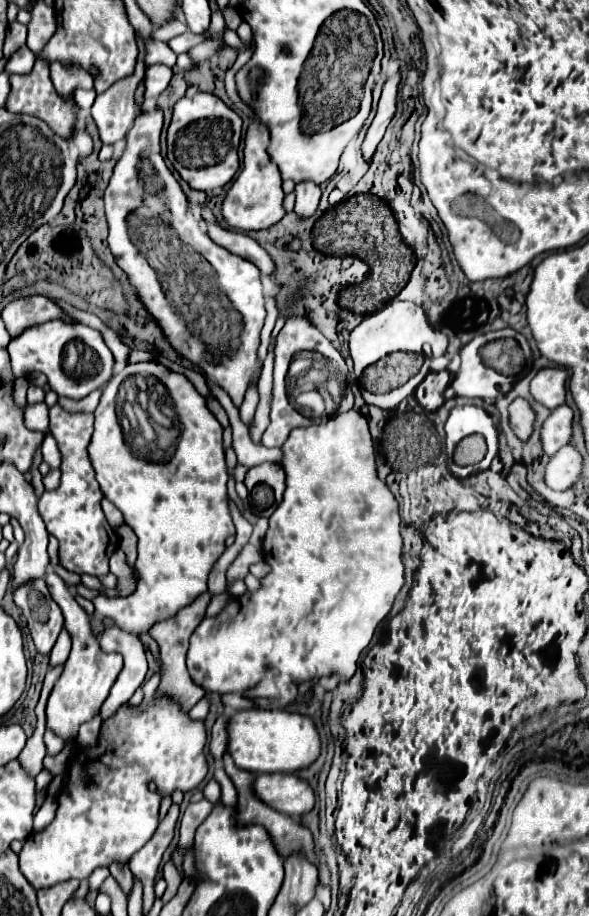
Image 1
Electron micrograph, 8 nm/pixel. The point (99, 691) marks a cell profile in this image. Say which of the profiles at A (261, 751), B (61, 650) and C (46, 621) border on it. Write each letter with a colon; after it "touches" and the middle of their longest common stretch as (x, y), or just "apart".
A: apart
B: touches (71, 644)
C: touches (54, 601)

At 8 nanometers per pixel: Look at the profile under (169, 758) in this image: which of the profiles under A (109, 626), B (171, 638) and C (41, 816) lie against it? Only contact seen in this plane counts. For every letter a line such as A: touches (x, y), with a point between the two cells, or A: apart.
A: touches (114, 711)
B: touches (176, 698)
C: touches (52, 819)

